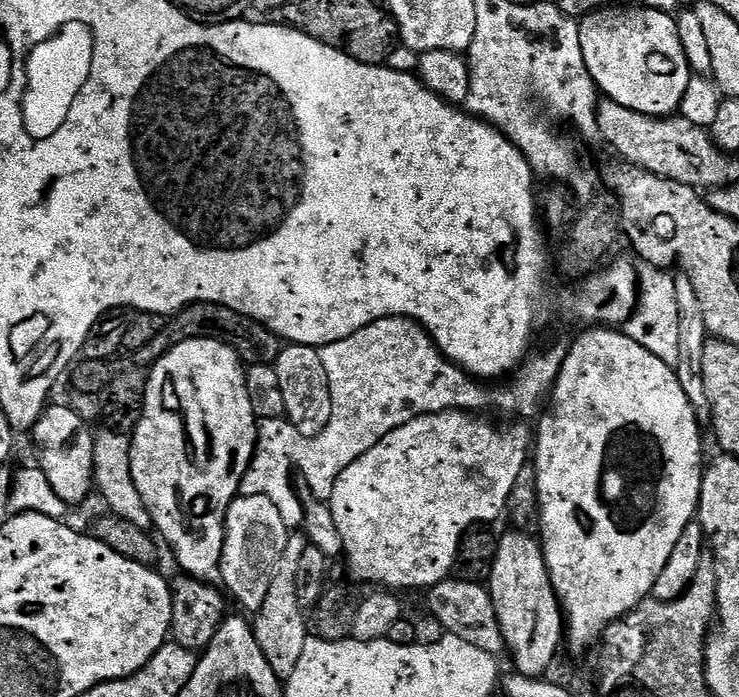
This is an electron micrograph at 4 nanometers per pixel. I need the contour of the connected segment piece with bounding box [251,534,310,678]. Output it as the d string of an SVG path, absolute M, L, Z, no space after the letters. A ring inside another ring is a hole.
M303 534L289 535L286 550L282 550L282 558L274 570L274 578L270 578L266 602L262 602L251 621L252 633L258 638L258 646L262 646L262 654L266 654L266 662L270 662L274 674L281 678L294 674L295 668L298 667L298 658L302 658L302 650L310 638L306 612L298 602L296 585L298 561L302 559L302 550L306 550L308 544L308 538Z

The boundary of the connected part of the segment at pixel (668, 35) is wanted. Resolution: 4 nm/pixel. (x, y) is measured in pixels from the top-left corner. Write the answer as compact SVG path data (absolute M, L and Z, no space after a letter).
M609 6L606 8L598 8L594 12L589 12L587 16L579 21L580 25L580 41L582 42L582 58L586 62L586 70L592 75L597 89L607 99L613 100L615 104L626 106L630 110L634 110L638 114L646 114L647 116L669 117L679 113L680 103L686 94L686 90L690 86L690 82L694 78L692 68L686 62L686 50L682 50L682 42L678 42L678 30L676 29L676 16L663 12L661 8L641 8L633 6L633 8L615 8Z

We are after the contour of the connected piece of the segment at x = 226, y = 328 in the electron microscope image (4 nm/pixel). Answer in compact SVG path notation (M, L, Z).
M197 302L197 304L188 304L175 313L165 323L162 331L154 334L154 338L150 338L150 342L146 342L146 346L142 346L142 350L135 352L135 363L141 369L151 369L152 365L157 360L161 360L174 346L191 340L222 342L226 346L230 346L230 350L234 350L245 365L275 364L282 347L280 337L275 336L266 326L262 326L262 322L258 322L238 310L230 310L230 306L222 306L214 302Z

